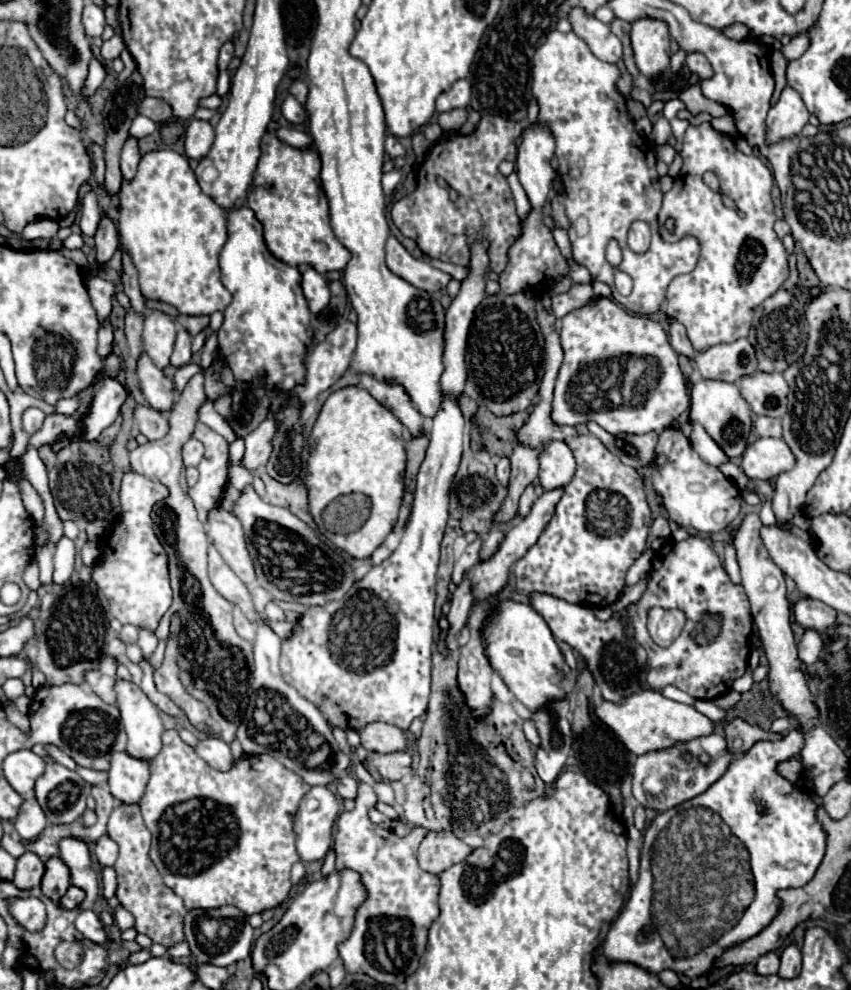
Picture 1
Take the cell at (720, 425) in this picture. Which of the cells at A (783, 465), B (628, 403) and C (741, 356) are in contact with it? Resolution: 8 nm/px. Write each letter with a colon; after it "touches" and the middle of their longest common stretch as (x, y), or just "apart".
A: touches (745, 448)
B: touches (689, 397)
C: touches (719, 380)

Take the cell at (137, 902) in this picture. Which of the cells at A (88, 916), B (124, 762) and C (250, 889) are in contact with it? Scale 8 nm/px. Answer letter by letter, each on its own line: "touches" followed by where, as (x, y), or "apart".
A: apart
B: touches (128, 804)
C: touches (153, 862)

